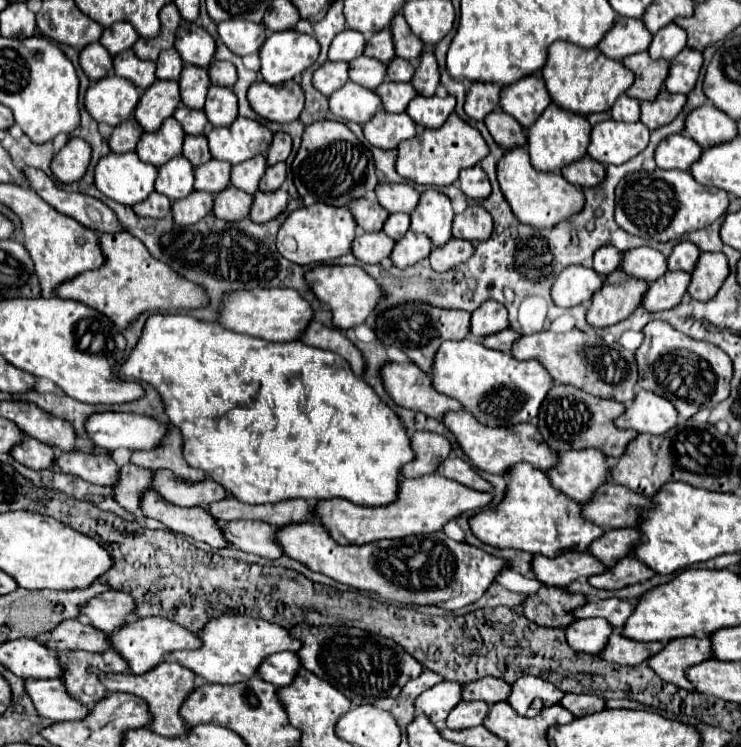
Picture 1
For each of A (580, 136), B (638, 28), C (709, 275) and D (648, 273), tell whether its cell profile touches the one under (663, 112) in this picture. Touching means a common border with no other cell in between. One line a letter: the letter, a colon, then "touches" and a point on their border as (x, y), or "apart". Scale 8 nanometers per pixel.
A: apart
B: apart
C: apart
D: apart

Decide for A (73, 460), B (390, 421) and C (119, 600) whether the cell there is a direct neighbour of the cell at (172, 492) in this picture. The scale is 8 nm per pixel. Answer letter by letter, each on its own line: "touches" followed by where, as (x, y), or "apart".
A: apart
B: touches (220, 484)
C: apart

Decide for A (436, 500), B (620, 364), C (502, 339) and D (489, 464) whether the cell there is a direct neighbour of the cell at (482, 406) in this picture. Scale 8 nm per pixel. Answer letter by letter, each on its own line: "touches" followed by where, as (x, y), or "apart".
A: apart
B: touches (538, 362)
C: touches (494, 348)
D: touches (495, 426)

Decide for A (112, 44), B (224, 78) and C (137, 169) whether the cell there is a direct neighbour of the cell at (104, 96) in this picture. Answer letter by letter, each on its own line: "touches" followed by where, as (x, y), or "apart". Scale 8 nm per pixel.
A: apart
B: apart
C: apart

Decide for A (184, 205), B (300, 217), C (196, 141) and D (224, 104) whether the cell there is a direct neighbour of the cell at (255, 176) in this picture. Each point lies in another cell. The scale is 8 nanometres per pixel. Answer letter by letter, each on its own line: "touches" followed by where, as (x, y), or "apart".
A: apart
B: apart
C: apart
D: apart

